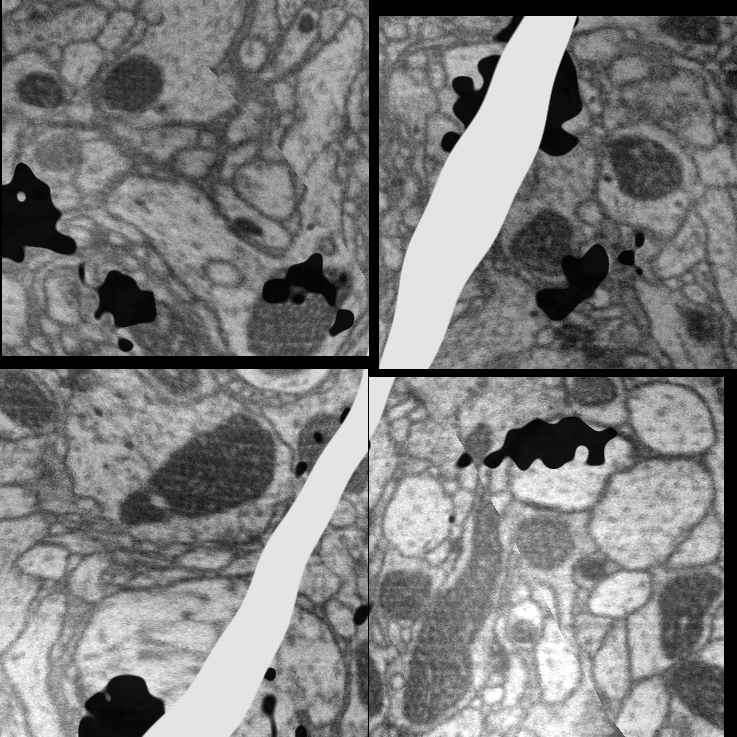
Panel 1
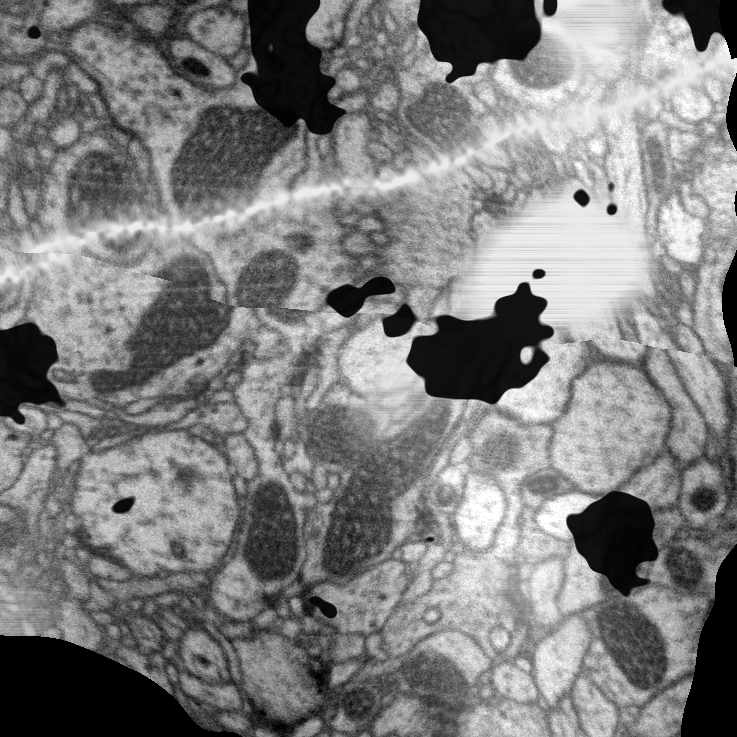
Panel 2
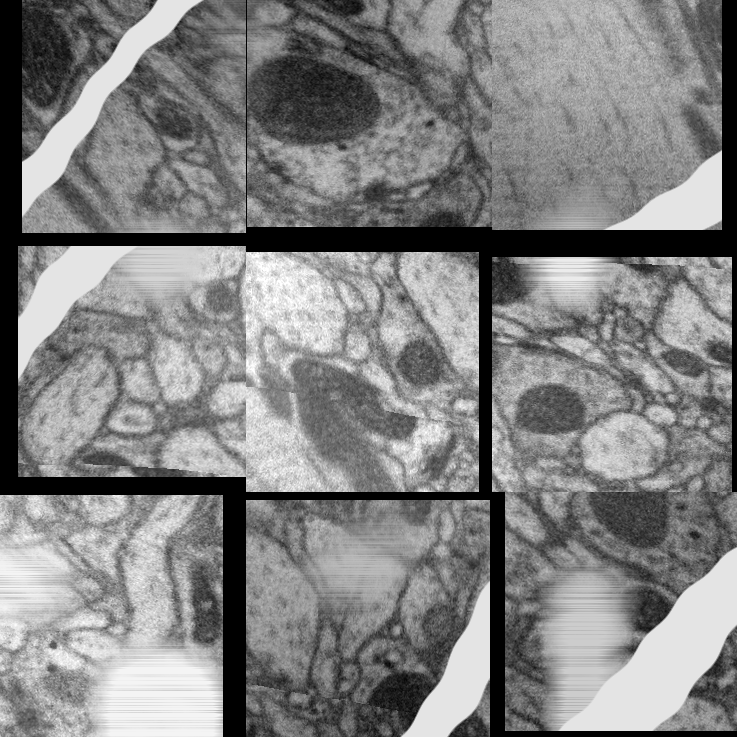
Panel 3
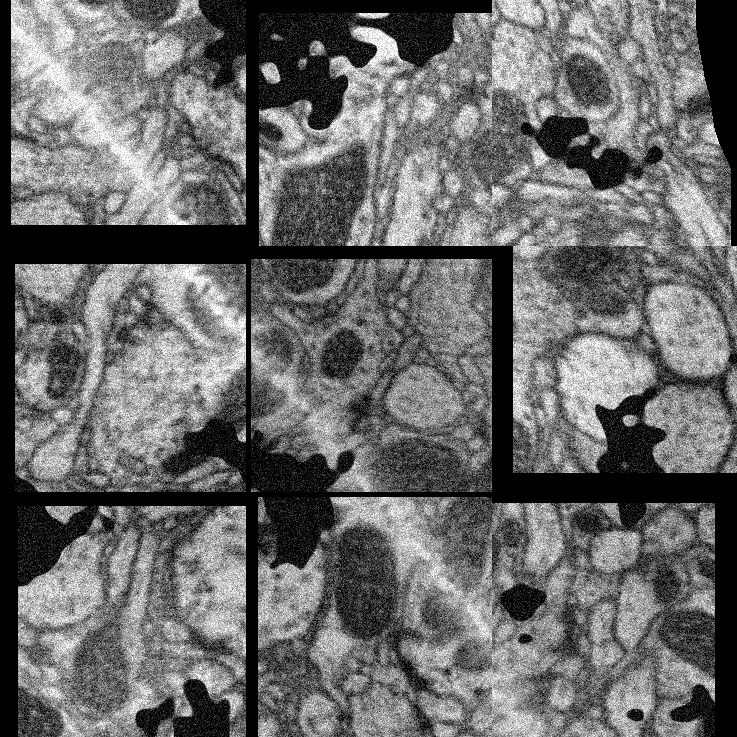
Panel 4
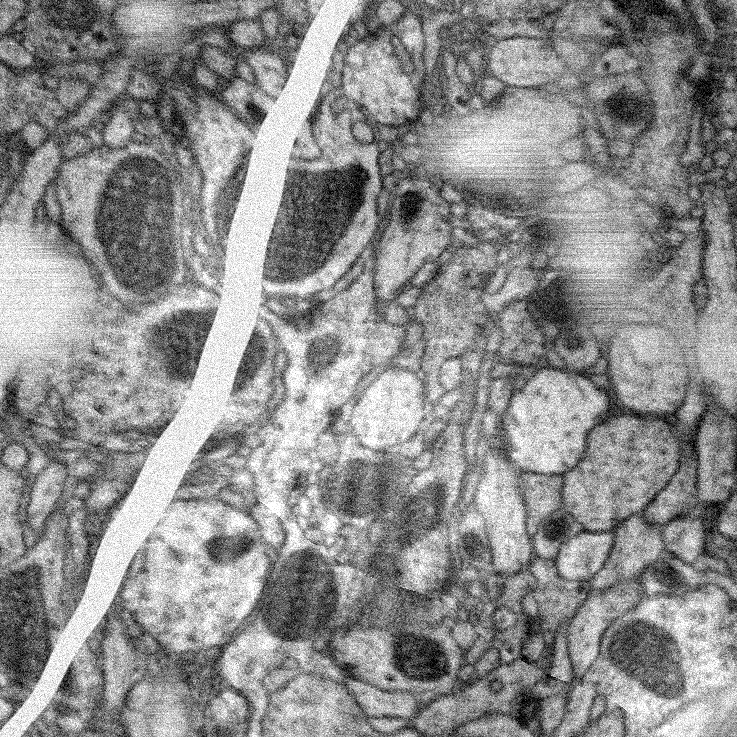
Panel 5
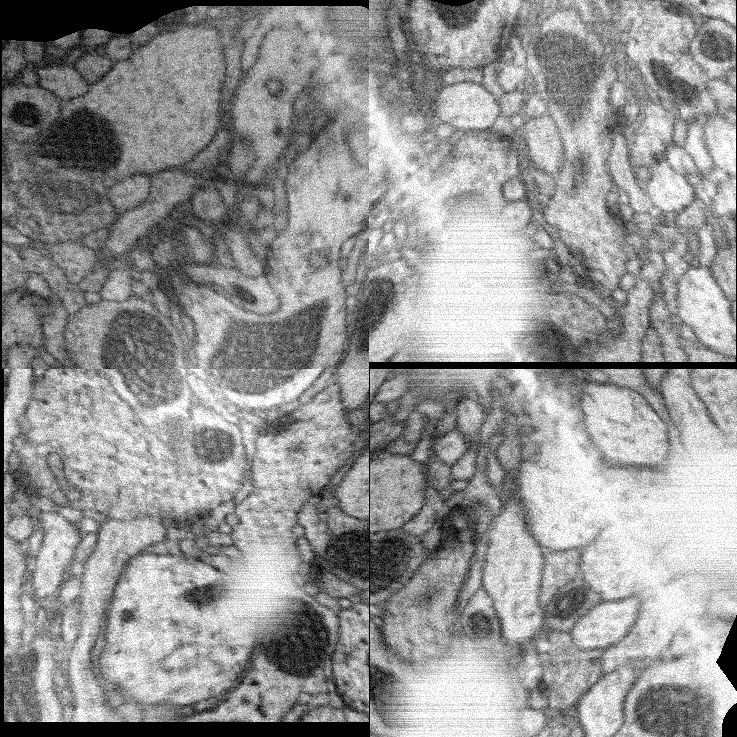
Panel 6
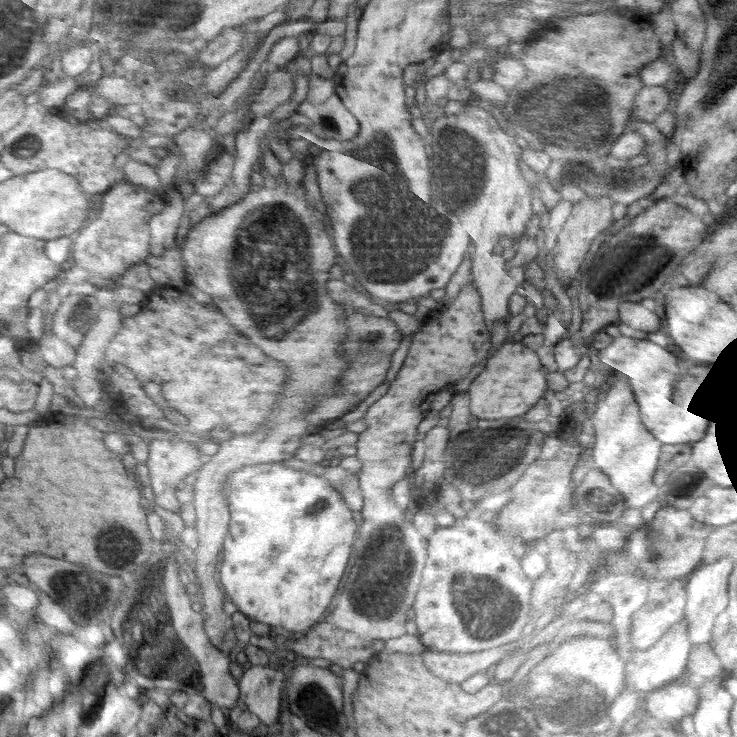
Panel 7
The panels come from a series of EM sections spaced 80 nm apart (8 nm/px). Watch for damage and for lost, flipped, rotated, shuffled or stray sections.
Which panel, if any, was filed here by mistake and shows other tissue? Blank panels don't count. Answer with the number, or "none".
3

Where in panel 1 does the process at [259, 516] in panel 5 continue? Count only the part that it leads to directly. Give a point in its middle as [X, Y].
[343, 619]

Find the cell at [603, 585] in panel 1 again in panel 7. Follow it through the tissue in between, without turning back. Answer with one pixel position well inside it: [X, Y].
[721, 506]

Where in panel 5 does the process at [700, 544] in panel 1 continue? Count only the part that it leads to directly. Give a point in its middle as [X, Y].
[637, 545]

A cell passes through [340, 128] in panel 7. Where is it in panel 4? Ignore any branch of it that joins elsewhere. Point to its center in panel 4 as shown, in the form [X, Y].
[280, 130]

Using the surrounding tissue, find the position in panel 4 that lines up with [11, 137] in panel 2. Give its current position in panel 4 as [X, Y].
[132, 201]

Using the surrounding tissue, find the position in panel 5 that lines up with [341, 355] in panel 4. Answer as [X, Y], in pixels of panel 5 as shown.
[320, 358]

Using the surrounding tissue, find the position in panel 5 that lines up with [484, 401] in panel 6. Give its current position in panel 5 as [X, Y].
[495, 332]

